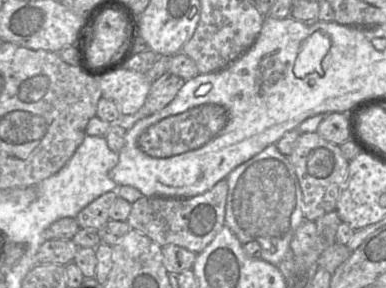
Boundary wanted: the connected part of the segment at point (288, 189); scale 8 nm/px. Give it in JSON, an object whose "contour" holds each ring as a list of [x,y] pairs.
{"contour":[[[271,144],[232,170],[226,179],[225,226],[242,244],[259,243],[261,259],[278,266],[290,251],[296,229],[305,220],[302,189],[294,166],[288,156],[280,153],[276,144]]]}

